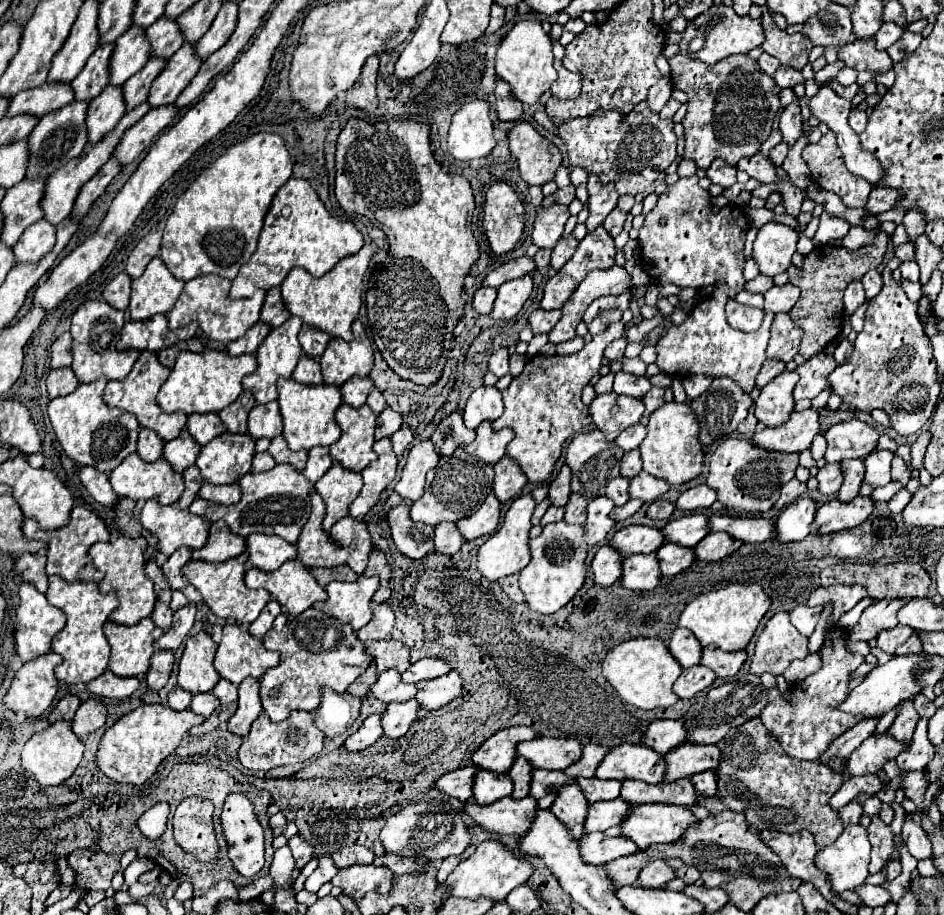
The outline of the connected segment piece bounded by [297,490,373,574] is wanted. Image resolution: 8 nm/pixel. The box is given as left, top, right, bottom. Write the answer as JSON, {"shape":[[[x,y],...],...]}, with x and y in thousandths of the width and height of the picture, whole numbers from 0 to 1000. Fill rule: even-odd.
{"shape":[[[332,536],[329,538],[329,546],[334,546],[332,551],[332,560],[325,568],[325,573],[319,579],[315,599],[317,599],[317,610],[321,616],[325,616],[327,621],[332,619],[370,619],[376,627],[385,627],[391,605],[395,601],[395,592],[393,592],[393,584],[389,579],[389,573],[385,568],[374,568],[372,564],[365,564],[363,568],[359,568],[357,573],[353,573],[353,577],[349,581],[344,581],[340,577],[340,570],[344,566],[344,549],[340,546],[340,542]]]}

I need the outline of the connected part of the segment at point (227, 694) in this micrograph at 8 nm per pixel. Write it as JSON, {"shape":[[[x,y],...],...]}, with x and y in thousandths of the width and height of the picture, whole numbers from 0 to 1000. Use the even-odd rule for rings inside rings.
{"shape":[[[236,741],[230,745],[230,750],[224,756],[234,765],[234,769],[243,769],[243,767],[251,765],[251,750],[245,748],[243,743],[236,743]]]}

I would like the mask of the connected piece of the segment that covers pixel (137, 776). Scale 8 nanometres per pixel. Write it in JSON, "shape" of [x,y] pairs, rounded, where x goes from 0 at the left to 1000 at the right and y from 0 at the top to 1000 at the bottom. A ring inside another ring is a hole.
{"shape":[[[183,752],[179,756],[177,769],[154,769],[137,780],[132,780],[128,787],[124,787],[107,807],[105,822],[103,822],[103,837],[107,844],[122,852],[122,855],[139,855],[139,857],[154,857],[168,839],[168,835],[190,815],[194,804],[209,791],[213,791],[217,785],[196,776],[200,774],[204,758],[194,752]],[[183,774],[183,776],[181,776]],[[194,776],[194,778],[185,778]]]}

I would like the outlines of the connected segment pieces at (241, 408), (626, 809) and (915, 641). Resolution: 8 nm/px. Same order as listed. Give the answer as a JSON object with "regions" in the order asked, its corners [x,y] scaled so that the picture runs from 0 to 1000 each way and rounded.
{"regions":[[[[264,431],[262,435],[253,433],[245,444],[240,444],[232,450],[232,455],[243,472],[249,472],[249,474],[262,472],[262,452],[264,452],[266,444],[268,444],[268,435]]],[[[660,872],[624,879],[624,892],[620,898],[620,907],[622,909],[641,909],[643,905],[658,901],[666,892],[668,883],[671,879],[662,877]]],[[[969,691],[961,702],[957,702],[954,706],[950,706],[948,715],[952,715],[952,717],[961,717],[961,715],[971,715],[974,710],[978,710],[978,704],[976,704],[971,691]]]]}

